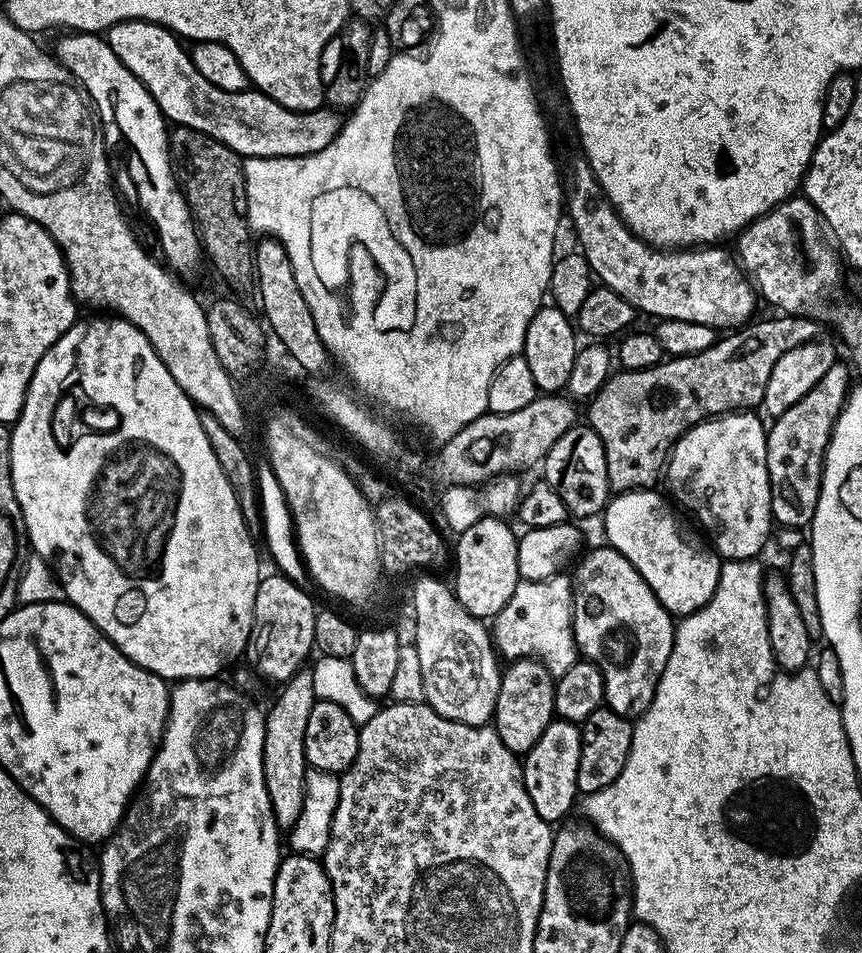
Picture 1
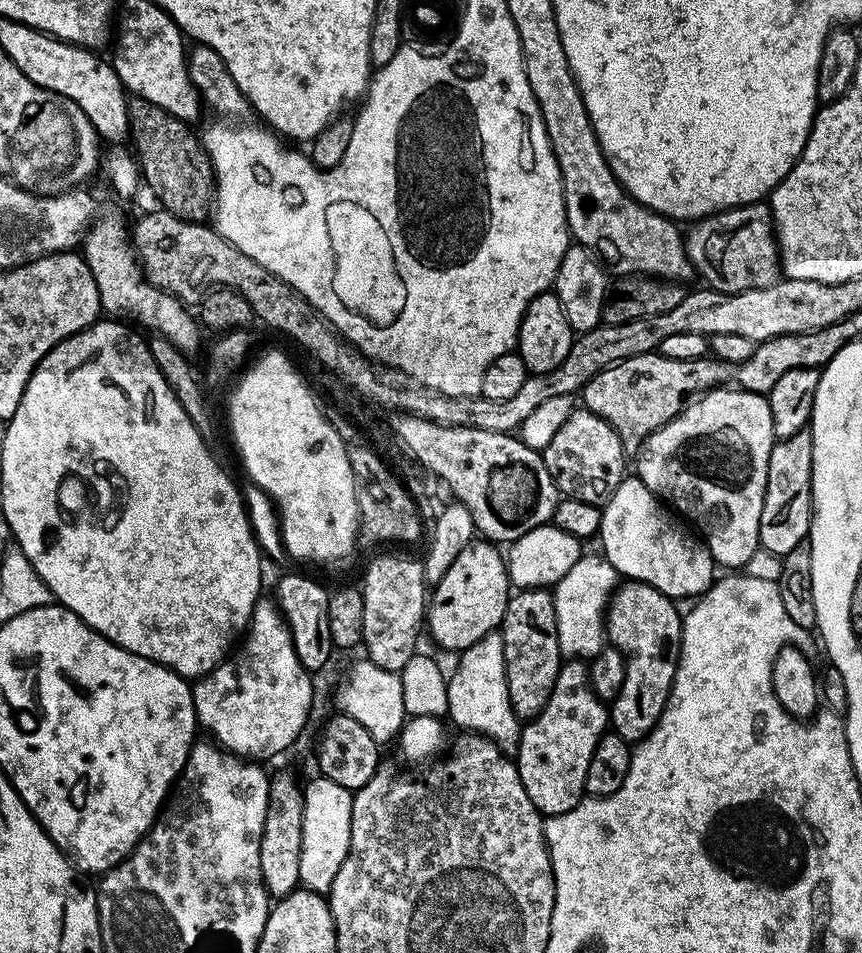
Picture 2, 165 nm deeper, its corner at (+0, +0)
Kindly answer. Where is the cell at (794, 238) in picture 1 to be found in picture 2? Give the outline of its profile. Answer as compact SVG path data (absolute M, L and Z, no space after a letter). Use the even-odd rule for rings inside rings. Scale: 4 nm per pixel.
M767 203L744 204L741 208L727 208L724 212L716 212L713 216L706 216L703 220L695 221L689 228L692 229L687 229L686 232L688 257L692 263L695 275L697 277L701 276L701 278L704 279L701 281L703 281L707 287L714 288L718 292L745 292L746 290L754 290L755 288L765 288L766 286L775 284L777 280L781 279L780 249L776 247L776 238L772 227L772 210Z

